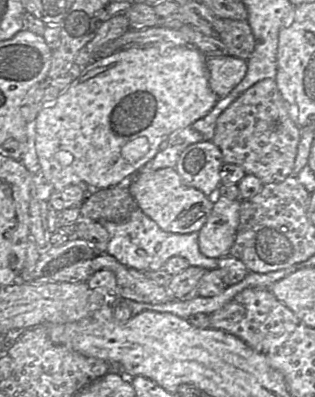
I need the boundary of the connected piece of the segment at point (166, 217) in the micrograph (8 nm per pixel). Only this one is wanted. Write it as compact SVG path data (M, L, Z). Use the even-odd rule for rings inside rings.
M142 168L126 182L138 207L163 231L174 234L199 232L211 215L214 199L186 185L175 168L148 170Z

